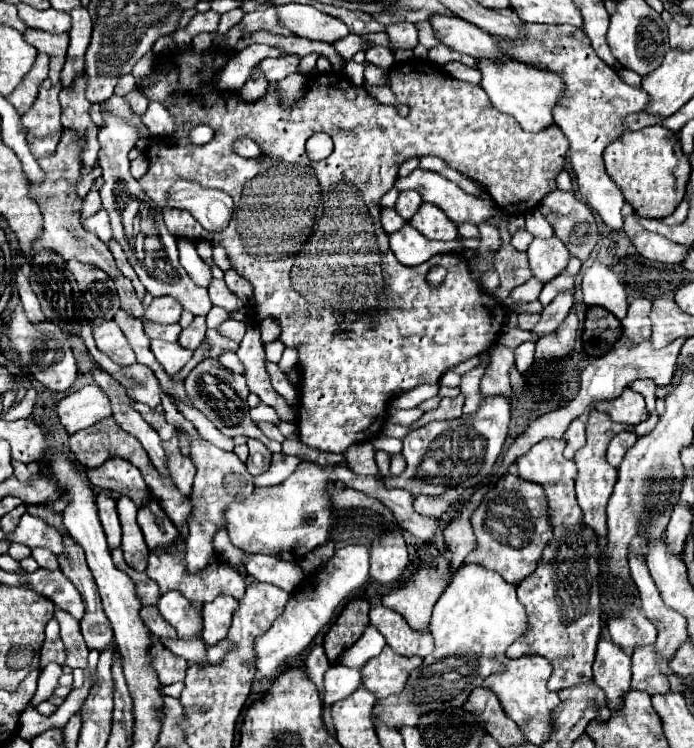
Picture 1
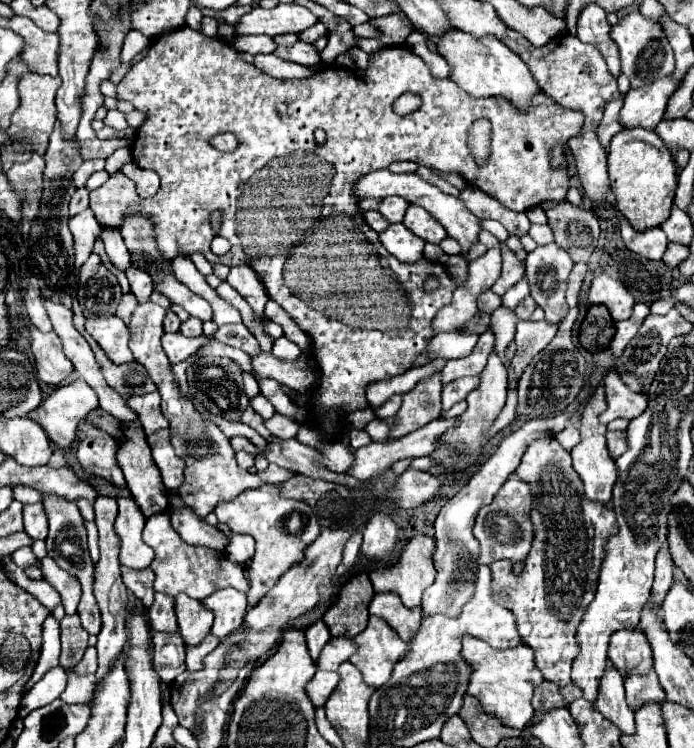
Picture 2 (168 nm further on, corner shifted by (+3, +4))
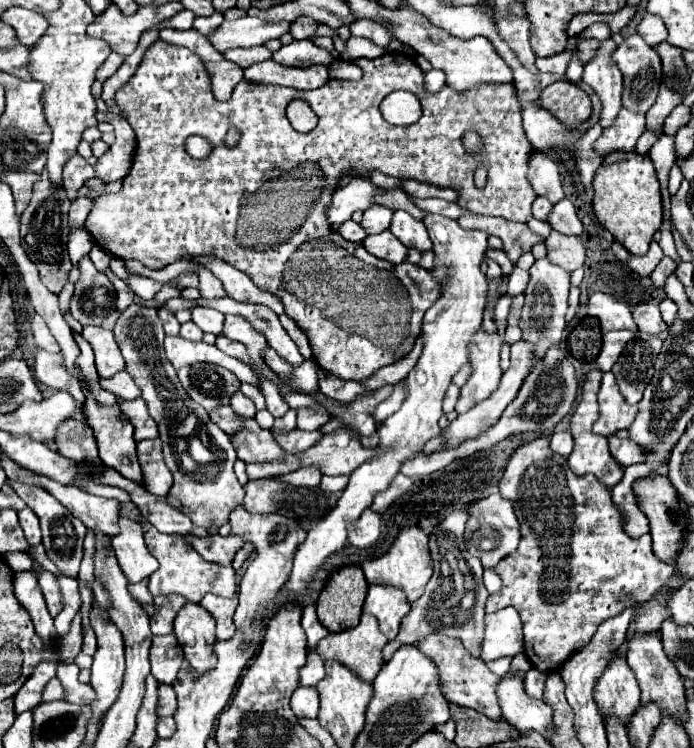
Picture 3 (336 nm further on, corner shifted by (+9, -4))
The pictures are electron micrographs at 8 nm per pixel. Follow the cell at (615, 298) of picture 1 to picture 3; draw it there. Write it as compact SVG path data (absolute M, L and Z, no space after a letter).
M592 294L588 302L588 316L600 320L600 328L604 334L612 330L638 330L629 304L618 302L612 294Z

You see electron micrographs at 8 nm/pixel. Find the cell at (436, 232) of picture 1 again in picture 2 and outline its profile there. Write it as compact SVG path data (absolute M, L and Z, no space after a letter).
M410 206L410 210L404 216L404 226L422 240L434 244L442 242L448 236L444 226L438 220L434 220L434 216L428 214L428 210L424 210L422 206Z

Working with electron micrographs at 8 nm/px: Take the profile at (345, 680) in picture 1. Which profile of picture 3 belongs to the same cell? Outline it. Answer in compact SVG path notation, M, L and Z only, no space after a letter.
M296 688L290 698L290 706L298 718L316 718L318 704L320 698L316 694L316 688Z

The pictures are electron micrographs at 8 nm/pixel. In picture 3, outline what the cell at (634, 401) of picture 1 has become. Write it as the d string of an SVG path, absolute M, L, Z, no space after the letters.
M606 372L602 376L602 386L598 392L598 406L600 406L600 418L592 426L592 432L600 436L612 436L618 430L630 428L638 412L636 406L626 404L612 372Z

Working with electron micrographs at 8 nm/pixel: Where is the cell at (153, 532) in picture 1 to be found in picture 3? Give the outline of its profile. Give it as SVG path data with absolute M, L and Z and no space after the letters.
M78 332L74 334L74 340L80 346L80 356L76 358L76 368L82 374L82 380L84 380L82 388L84 388L84 394L86 394L82 414L88 422L88 426L94 430L94 438L96 438L96 444L98 444L98 450L100 450L100 460L106 466L118 470L122 476L126 476L130 480L136 480L136 482L142 482L142 470L140 470L140 464L138 464L138 458L136 458L136 442L134 442L134 436L132 436L132 424L120 412L116 396L108 394L106 390L100 388L100 382L98 382L100 376L98 376L96 366L94 366L92 346Z

